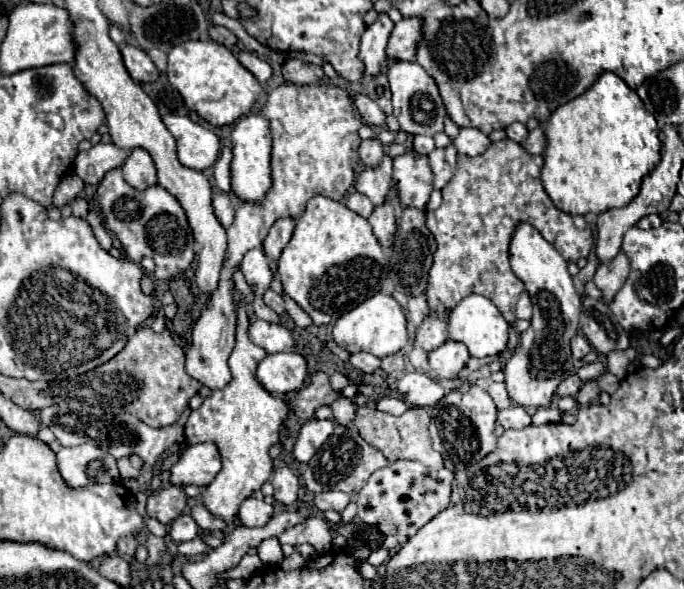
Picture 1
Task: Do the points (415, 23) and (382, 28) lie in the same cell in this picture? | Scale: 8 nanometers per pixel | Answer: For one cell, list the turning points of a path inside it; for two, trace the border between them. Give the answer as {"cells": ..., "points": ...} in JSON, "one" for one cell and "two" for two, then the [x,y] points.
{"cells":"two","points":[[389,62],[386,56],[386,48],[390,36],[392,35],[392,30],[394,29],[395,24]]}

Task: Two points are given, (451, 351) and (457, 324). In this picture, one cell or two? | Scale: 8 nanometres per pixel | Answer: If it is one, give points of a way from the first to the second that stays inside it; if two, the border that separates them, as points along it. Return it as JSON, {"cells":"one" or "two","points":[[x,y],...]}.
{"cells":"two","points":[[449,339],[455,340],[456,342],[462,342],[462,344],[465,344],[468,347],[468,352],[470,353],[471,357]]}

